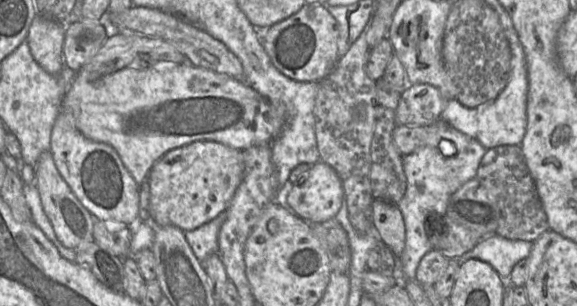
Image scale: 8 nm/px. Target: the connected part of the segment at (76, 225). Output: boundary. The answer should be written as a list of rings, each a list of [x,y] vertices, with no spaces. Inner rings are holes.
[[[50,150],[43,152],[33,167],[36,175],[35,185],[40,194],[43,210],[51,222],[58,240],[70,249],[76,249],[82,243],[94,241],[95,217],[82,205],[61,177],[52,152]]]

